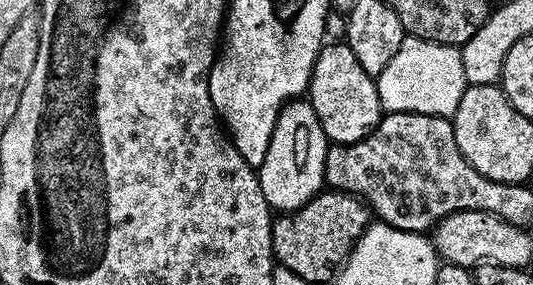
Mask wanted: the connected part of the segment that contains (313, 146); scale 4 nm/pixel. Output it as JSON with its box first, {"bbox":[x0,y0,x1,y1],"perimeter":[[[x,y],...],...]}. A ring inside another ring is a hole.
{"bbox":[257,99,330,215],"perimeter":[[[308,99],[288,101],[282,107],[271,135],[271,143],[267,147],[267,155],[257,169],[257,178],[270,210],[281,215],[292,214],[293,210],[303,207],[322,192],[325,185],[325,160],[330,144]]]}

